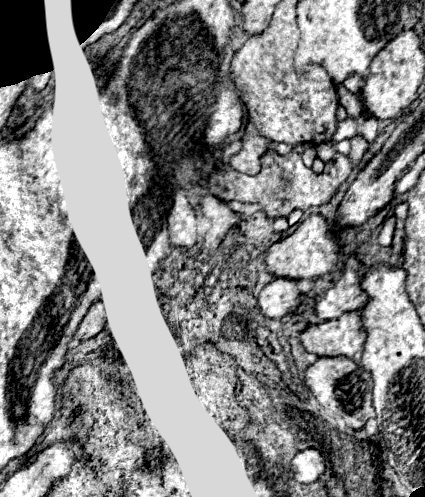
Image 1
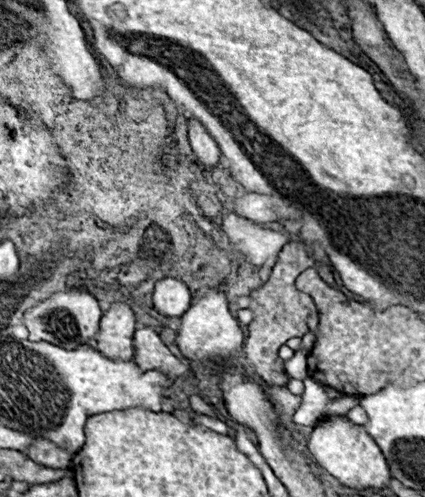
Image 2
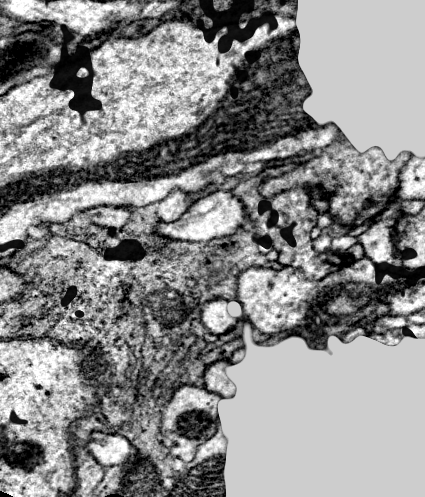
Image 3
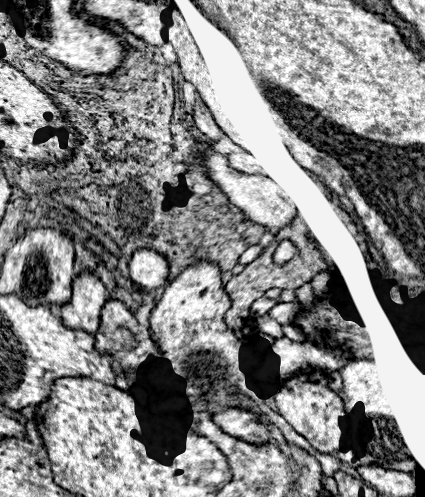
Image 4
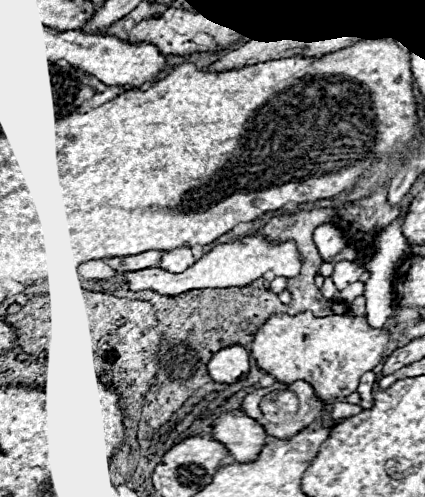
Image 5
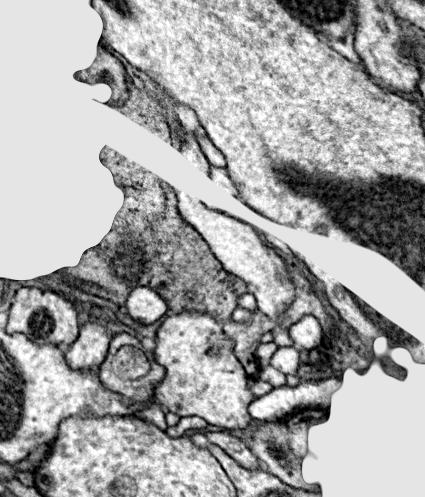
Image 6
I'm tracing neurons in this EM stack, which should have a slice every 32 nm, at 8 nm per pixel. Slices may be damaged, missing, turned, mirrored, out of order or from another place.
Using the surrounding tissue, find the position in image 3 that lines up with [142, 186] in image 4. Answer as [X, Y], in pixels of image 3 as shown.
[154, 292]

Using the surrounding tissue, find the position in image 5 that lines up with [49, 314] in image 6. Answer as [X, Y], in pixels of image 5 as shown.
[186, 465]

